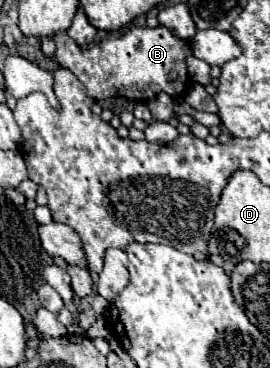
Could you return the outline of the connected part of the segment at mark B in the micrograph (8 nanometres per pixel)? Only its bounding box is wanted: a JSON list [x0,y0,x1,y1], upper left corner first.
[51,27,191,101]

